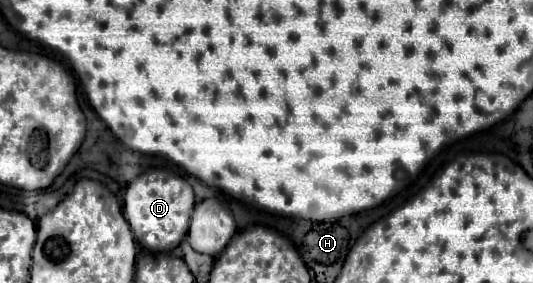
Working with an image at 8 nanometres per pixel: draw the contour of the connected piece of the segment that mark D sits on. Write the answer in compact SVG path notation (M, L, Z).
M150 169L140 173L124 193L124 217L132 227L136 241L156 253L168 253L180 245L188 233L194 209L194 191L186 179L166 169Z

